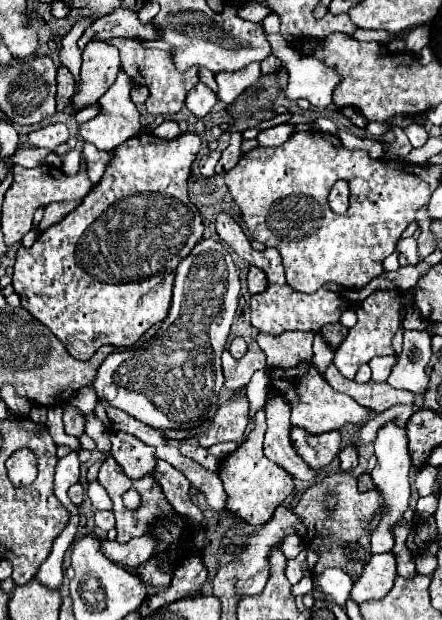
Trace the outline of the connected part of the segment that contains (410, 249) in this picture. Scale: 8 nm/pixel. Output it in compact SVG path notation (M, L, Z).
M414 237L400 239L400 243L398 243L398 251L406 255L406 259L408 259L408 263L410 263L410 265L414 265L414 263L420 263L420 261L422 261L422 259L420 259L420 255L418 255L418 243L416 243L416 239L414 239Z

